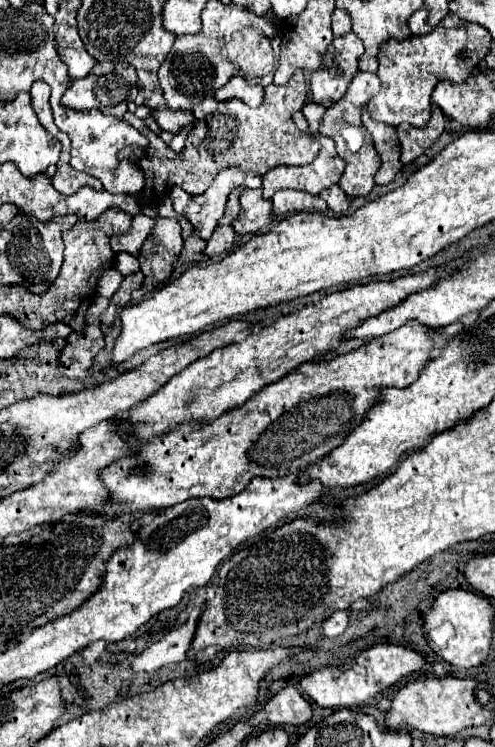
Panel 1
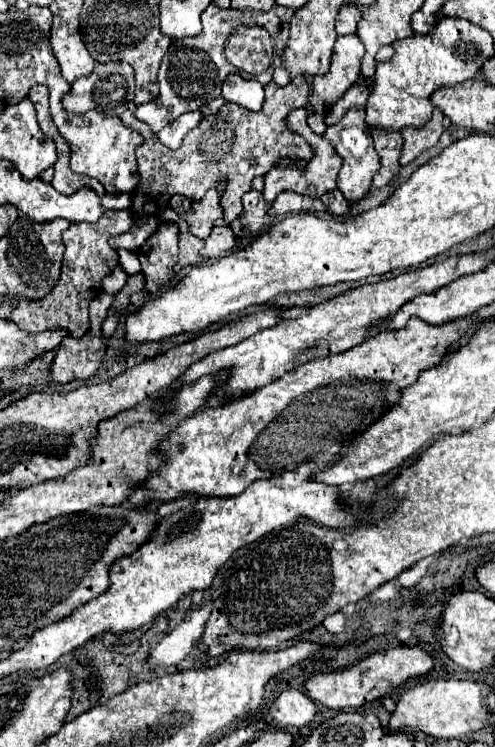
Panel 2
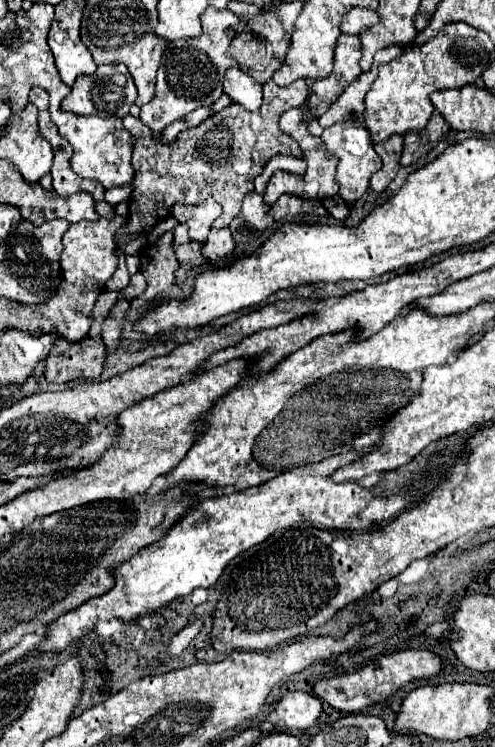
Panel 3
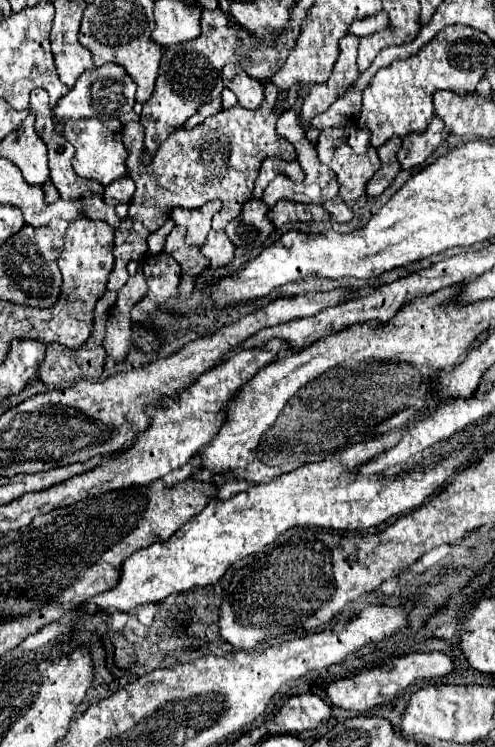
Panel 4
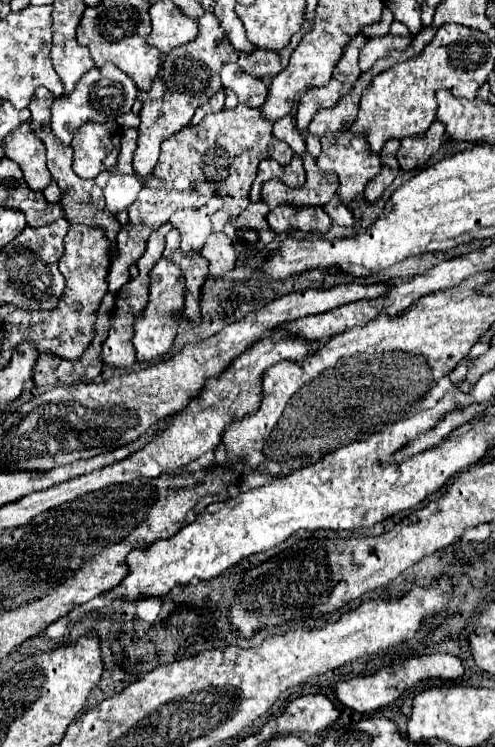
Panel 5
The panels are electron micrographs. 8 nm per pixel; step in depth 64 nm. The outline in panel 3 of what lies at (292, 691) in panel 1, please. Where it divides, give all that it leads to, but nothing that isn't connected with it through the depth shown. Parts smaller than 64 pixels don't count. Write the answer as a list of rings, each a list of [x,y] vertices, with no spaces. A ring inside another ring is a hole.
[[[288,692],[278,702],[274,716],[284,724],[284,728],[310,728],[322,714],[322,702],[310,692]]]

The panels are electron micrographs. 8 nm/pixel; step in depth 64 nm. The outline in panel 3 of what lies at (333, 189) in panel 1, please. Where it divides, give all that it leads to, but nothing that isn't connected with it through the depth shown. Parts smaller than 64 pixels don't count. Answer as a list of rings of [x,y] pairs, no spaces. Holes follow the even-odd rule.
[[[328,198],[328,200],[324,200],[324,206],[336,220],[346,220],[348,218],[348,206],[340,198]]]

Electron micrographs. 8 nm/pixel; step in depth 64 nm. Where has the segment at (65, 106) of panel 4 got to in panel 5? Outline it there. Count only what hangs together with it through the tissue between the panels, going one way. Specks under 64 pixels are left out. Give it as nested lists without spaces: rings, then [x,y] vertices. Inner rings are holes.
[[[108,62],[102,68],[92,68],[78,80],[76,88],[70,94],[64,94],[54,102],[52,132],[56,134],[58,140],[70,144],[76,128],[80,128],[84,122],[108,122],[112,114],[130,112],[136,100],[136,92],[138,92],[136,84],[116,64]]]

